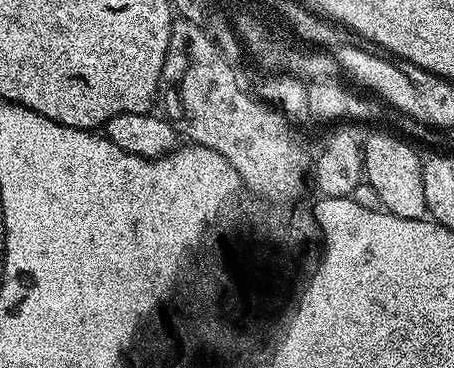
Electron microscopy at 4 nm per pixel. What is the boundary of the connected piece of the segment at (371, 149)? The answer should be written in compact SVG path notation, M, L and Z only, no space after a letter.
M367 133L363 138L363 176L377 191L382 208L401 219L428 216L425 187L421 184L423 157L402 136L391 133Z

